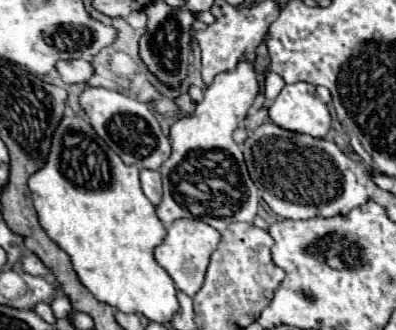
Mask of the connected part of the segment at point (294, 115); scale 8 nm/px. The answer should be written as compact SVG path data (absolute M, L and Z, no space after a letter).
M310 83L284 85L268 113L272 123L286 131L324 139L330 129L330 111Z

